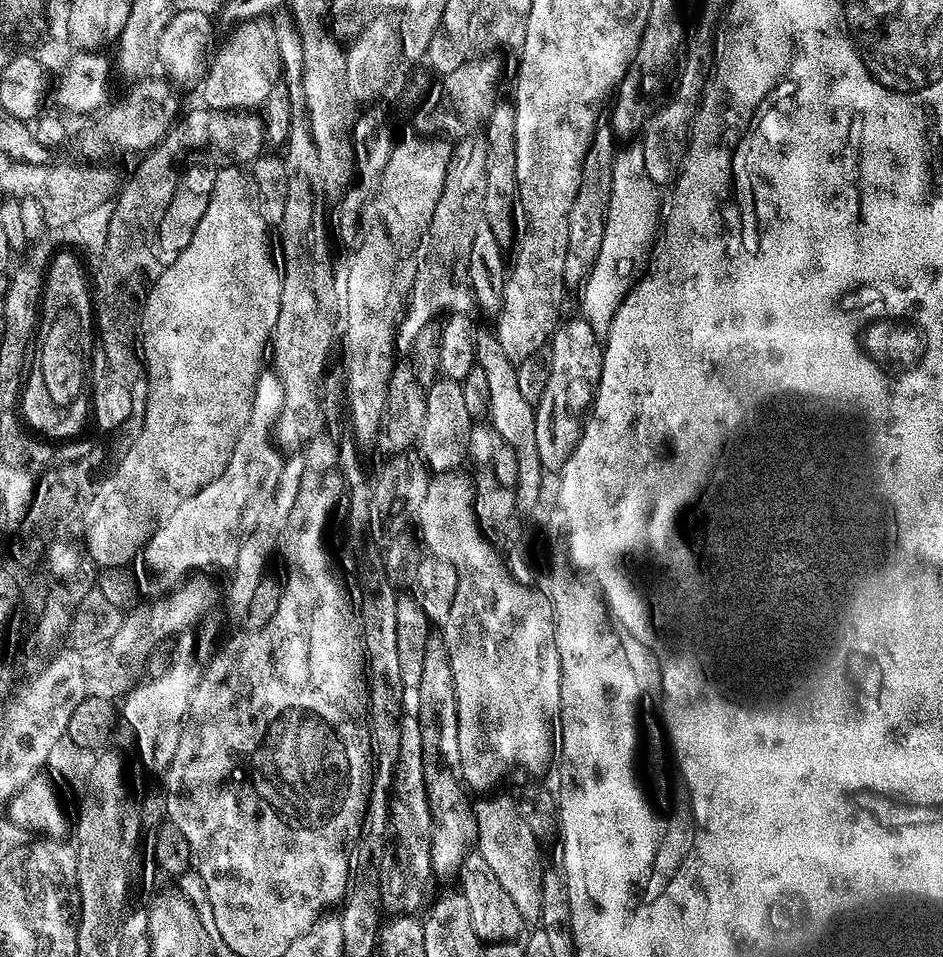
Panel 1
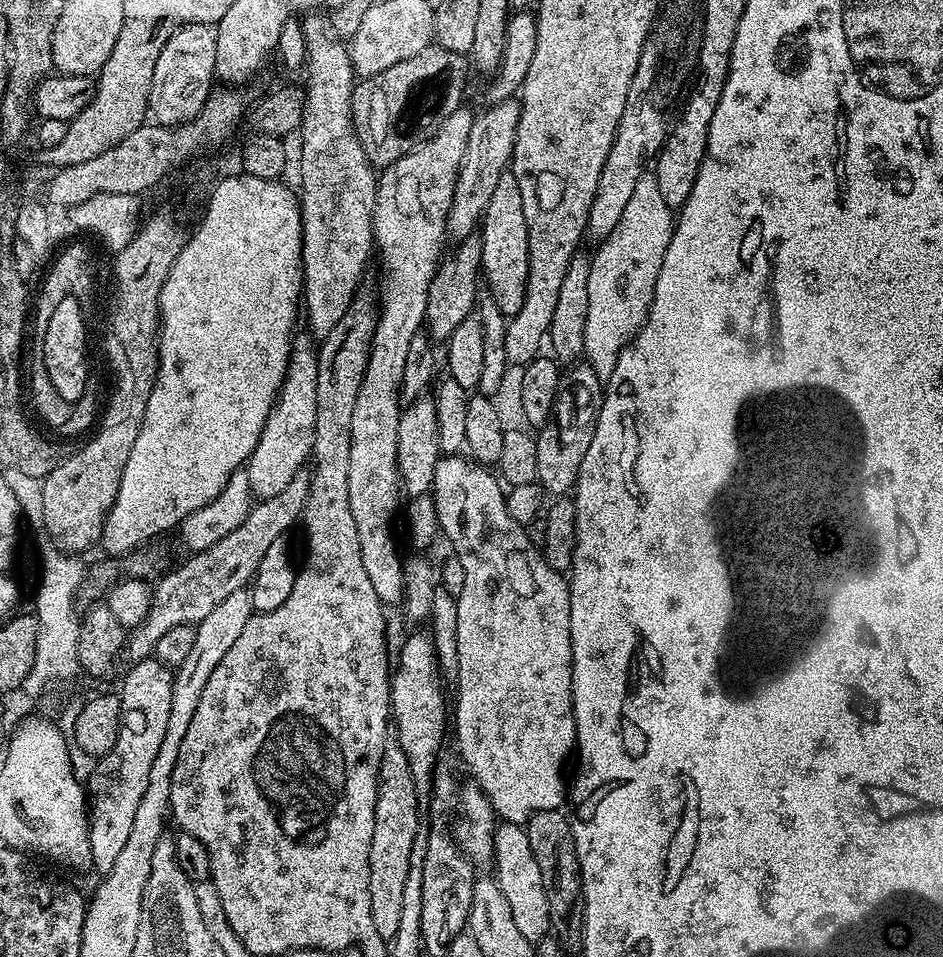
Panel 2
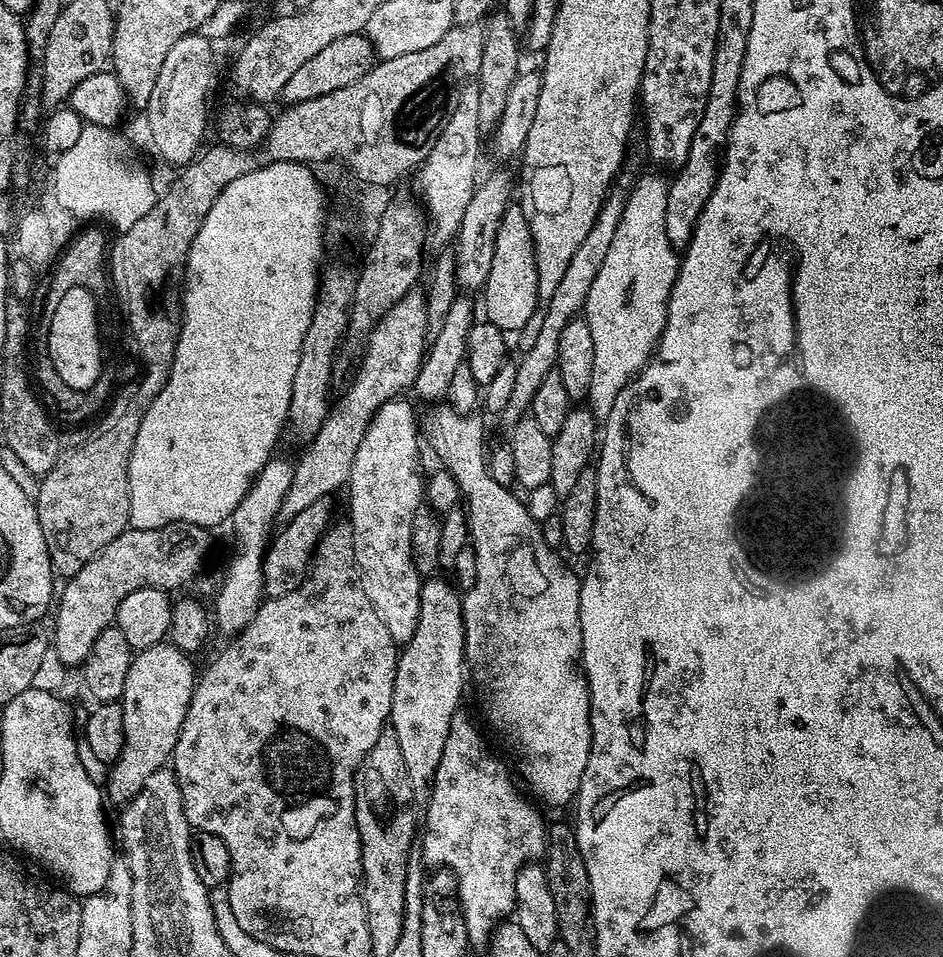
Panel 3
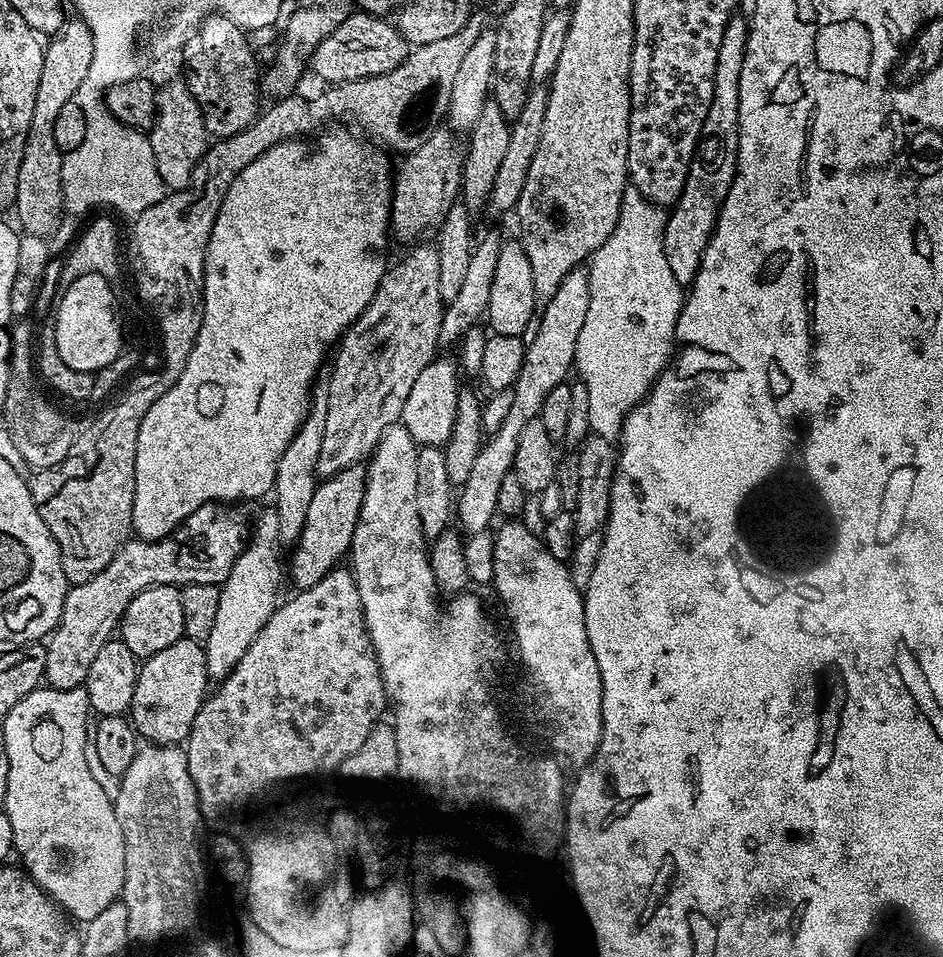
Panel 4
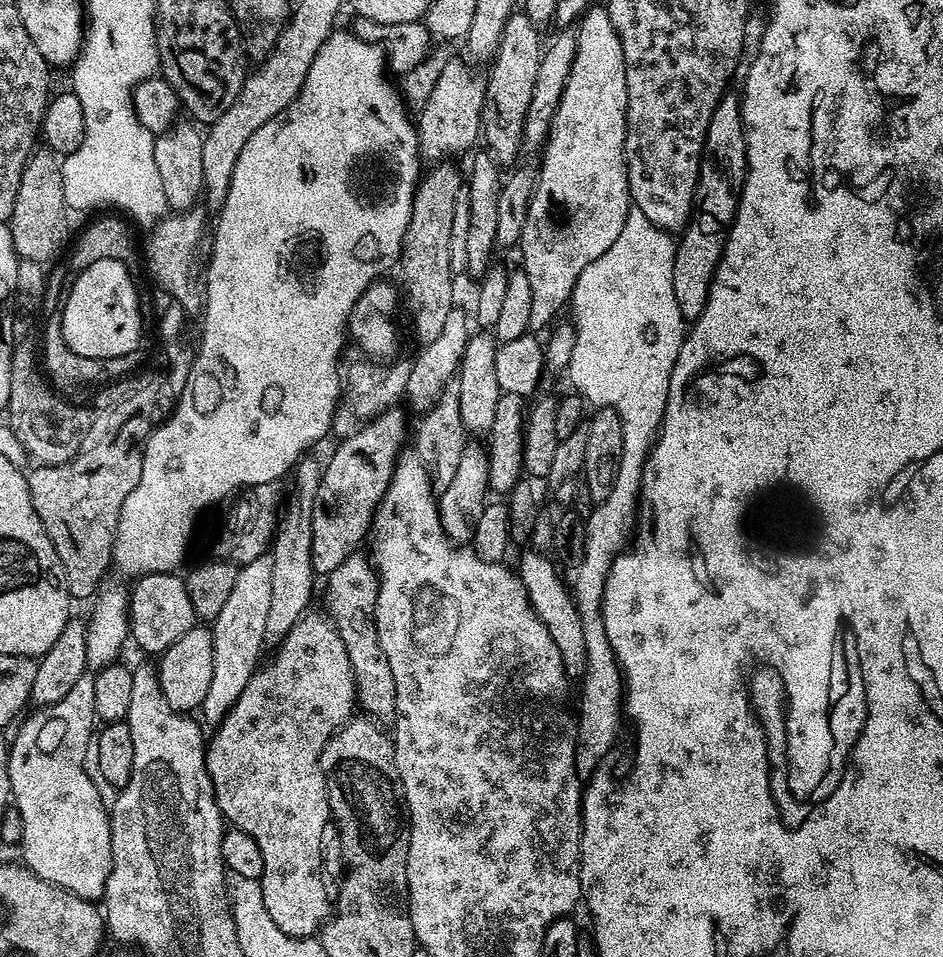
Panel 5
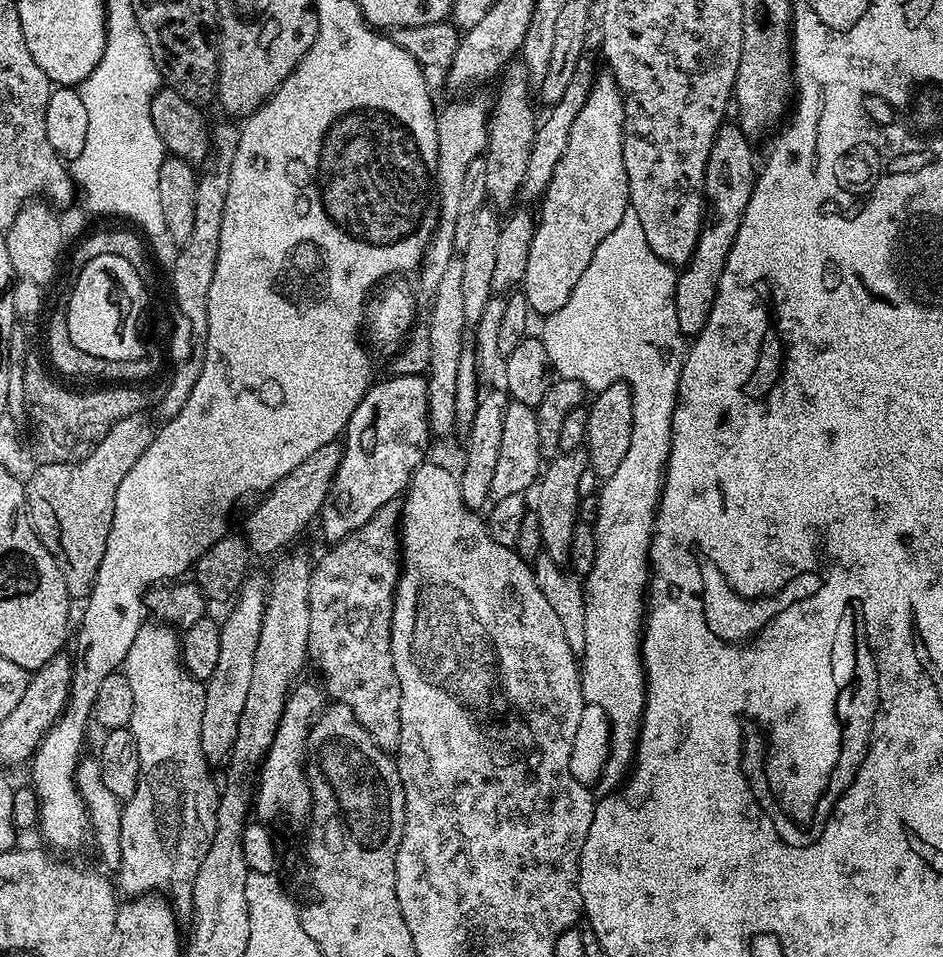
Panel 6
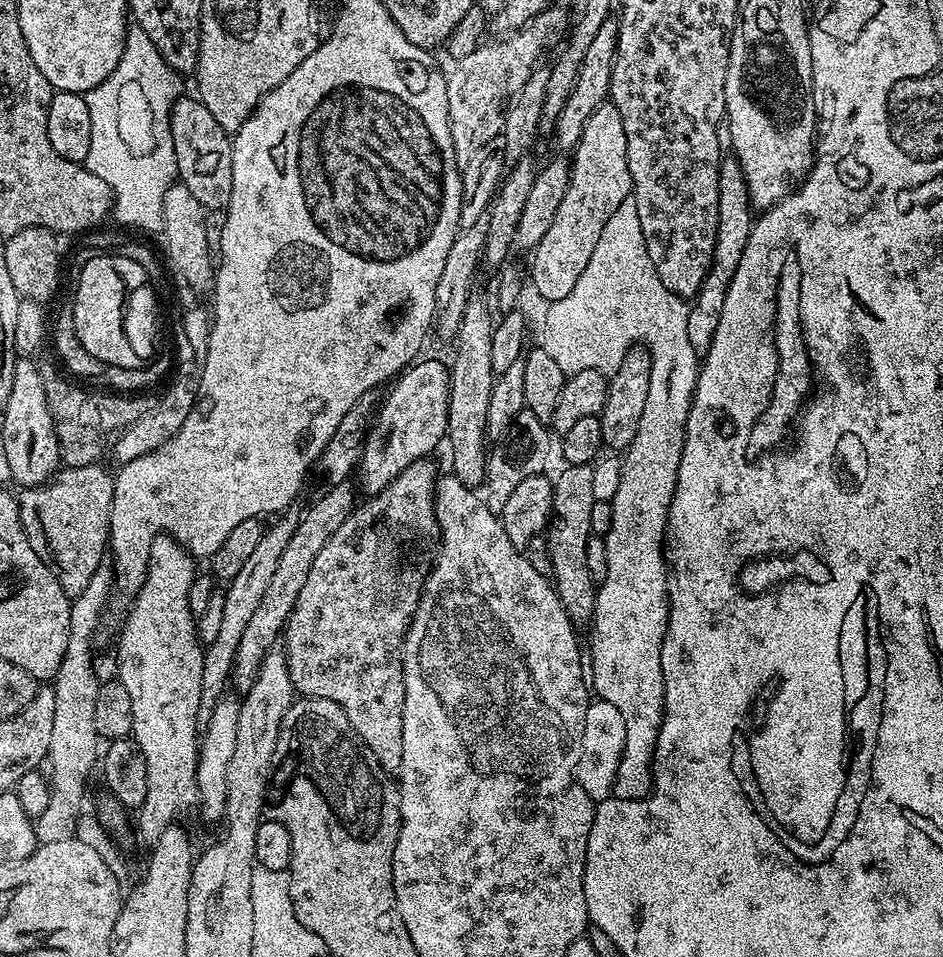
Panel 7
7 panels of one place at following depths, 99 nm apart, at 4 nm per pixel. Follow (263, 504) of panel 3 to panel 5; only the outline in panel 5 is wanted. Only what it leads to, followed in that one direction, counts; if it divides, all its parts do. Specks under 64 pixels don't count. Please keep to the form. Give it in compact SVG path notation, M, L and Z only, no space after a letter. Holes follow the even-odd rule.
M265 554L254 558L254 562L239 565L234 590L230 590L222 610L218 610L218 618L211 621L214 679L210 681L210 690L206 690L206 698L199 706L199 711L204 712L205 725L219 726L224 721L225 714L232 709L234 702L238 702L242 690L246 690L246 682L250 682L261 663L260 651L266 645L266 613L270 610L271 561L271 555Z

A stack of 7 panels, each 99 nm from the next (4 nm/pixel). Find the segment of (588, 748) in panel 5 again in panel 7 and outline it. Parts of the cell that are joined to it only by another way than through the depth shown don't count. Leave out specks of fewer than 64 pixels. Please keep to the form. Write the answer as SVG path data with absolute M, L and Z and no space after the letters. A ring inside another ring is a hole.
M631 198L624 200L614 214L610 214L610 222L602 226L602 234L598 237L598 246L594 246L594 254L590 262L586 262L586 270L582 270L582 278L578 278L574 290L566 294L566 298L551 301L547 305L548 313L544 316L544 340L542 347L558 366L562 366L565 374L578 372L583 368L593 368L605 374L612 371L626 358L631 348L641 344L647 348L652 356L650 362L650 391L646 393L646 410L642 410L642 418L638 422L638 434L634 442L623 453L621 466L621 482L618 484L617 493L610 501L612 506L612 521L609 532L603 536L606 546L607 575L606 580L598 584L596 589L596 605L592 615L590 631L592 631L592 668L590 664L590 684L595 695L601 700L618 706L619 713L626 720L626 744L621 756L621 764L617 770L617 780L613 784L612 796L617 800L642 800L652 790L652 755L656 749L656 739L660 724L664 720L664 683L662 682L662 642L668 629L668 566L666 563L666 533L668 530L668 511L674 498L674 490L678 482L678 466L682 462L682 446L684 445L684 427L688 421L688 411L692 405L692 391L696 389L696 373L698 371L698 353L694 346L690 346L690 337L686 335L686 318L688 317L688 304L681 298L675 296L666 286L662 286L662 278L654 270L654 262L650 262L650 254L646 254L646 238L642 234L642 222L638 222L638 206Z

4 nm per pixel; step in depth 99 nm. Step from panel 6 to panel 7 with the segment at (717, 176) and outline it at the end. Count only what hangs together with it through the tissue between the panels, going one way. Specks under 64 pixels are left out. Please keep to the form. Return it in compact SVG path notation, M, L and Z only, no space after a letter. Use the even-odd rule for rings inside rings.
M734 158L721 159L718 170L718 230L714 258L698 294L688 304L686 318L686 335L690 337L690 346L694 346L698 354L707 352L714 338L714 330L718 330L718 318L722 318L722 302L726 302L726 290L734 278L734 270L738 270L738 262L742 262L742 250L746 250L746 242L750 242L753 223L754 209L748 198L742 166Z

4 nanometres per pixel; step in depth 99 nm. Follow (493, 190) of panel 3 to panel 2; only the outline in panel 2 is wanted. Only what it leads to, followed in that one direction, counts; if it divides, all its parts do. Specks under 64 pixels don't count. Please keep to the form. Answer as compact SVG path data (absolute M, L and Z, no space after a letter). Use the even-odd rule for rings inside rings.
M473 234L464 237L455 245L456 249L452 252L452 257L445 259L439 265L430 282L428 291L428 301L426 302L426 332L433 341L446 342L454 330L465 318L473 315L474 305L478 300L478 291L476 292L476 283L479 285L482 280L482 242L479 235Z

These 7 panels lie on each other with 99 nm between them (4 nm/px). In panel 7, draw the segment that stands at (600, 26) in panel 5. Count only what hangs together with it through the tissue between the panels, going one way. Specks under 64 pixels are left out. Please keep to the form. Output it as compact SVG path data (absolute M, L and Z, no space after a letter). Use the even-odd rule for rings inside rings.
M605 102L582 130L582 138L576 144L570 156L570 182L566 186L566 195L554 222L542 242L531 253L530 288L544 299L544 302L561 300L574 290L586 262L598 246L598 237L602 226L610 222L610 214L622 206L624 200L632 195L630 166L626 158L626 126L622 126L622 114L610 102Z

